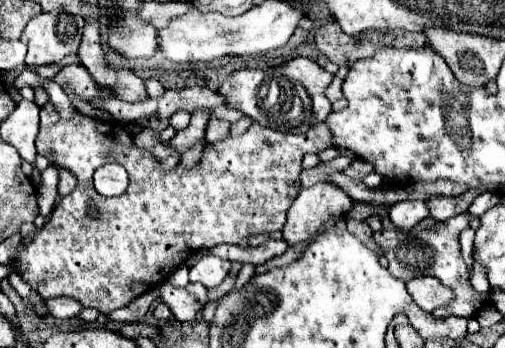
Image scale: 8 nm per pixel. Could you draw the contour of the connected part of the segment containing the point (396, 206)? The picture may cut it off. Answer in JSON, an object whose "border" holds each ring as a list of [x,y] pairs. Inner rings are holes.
{"border":[[[399,201],[399,203],[393,203],[389,209],[389,217],[393,225],[399,229],[411,229],[427,215],[429,215],[429,209],[423,201]]]}

